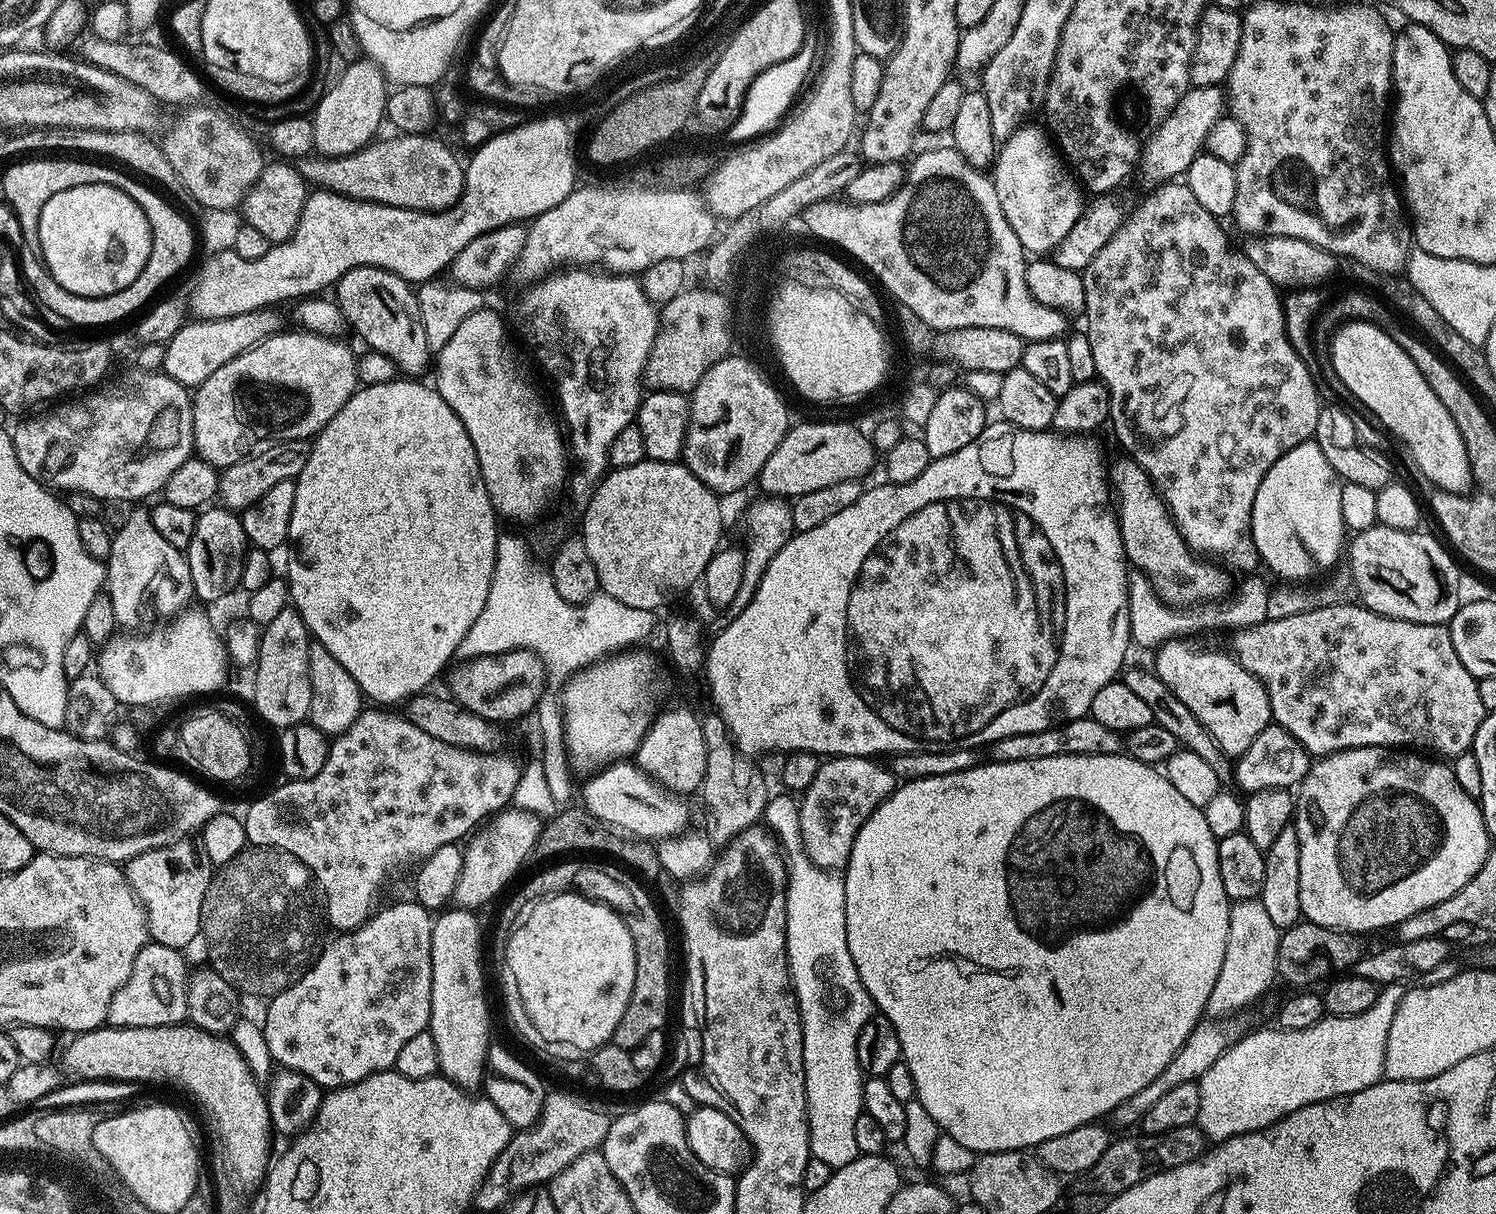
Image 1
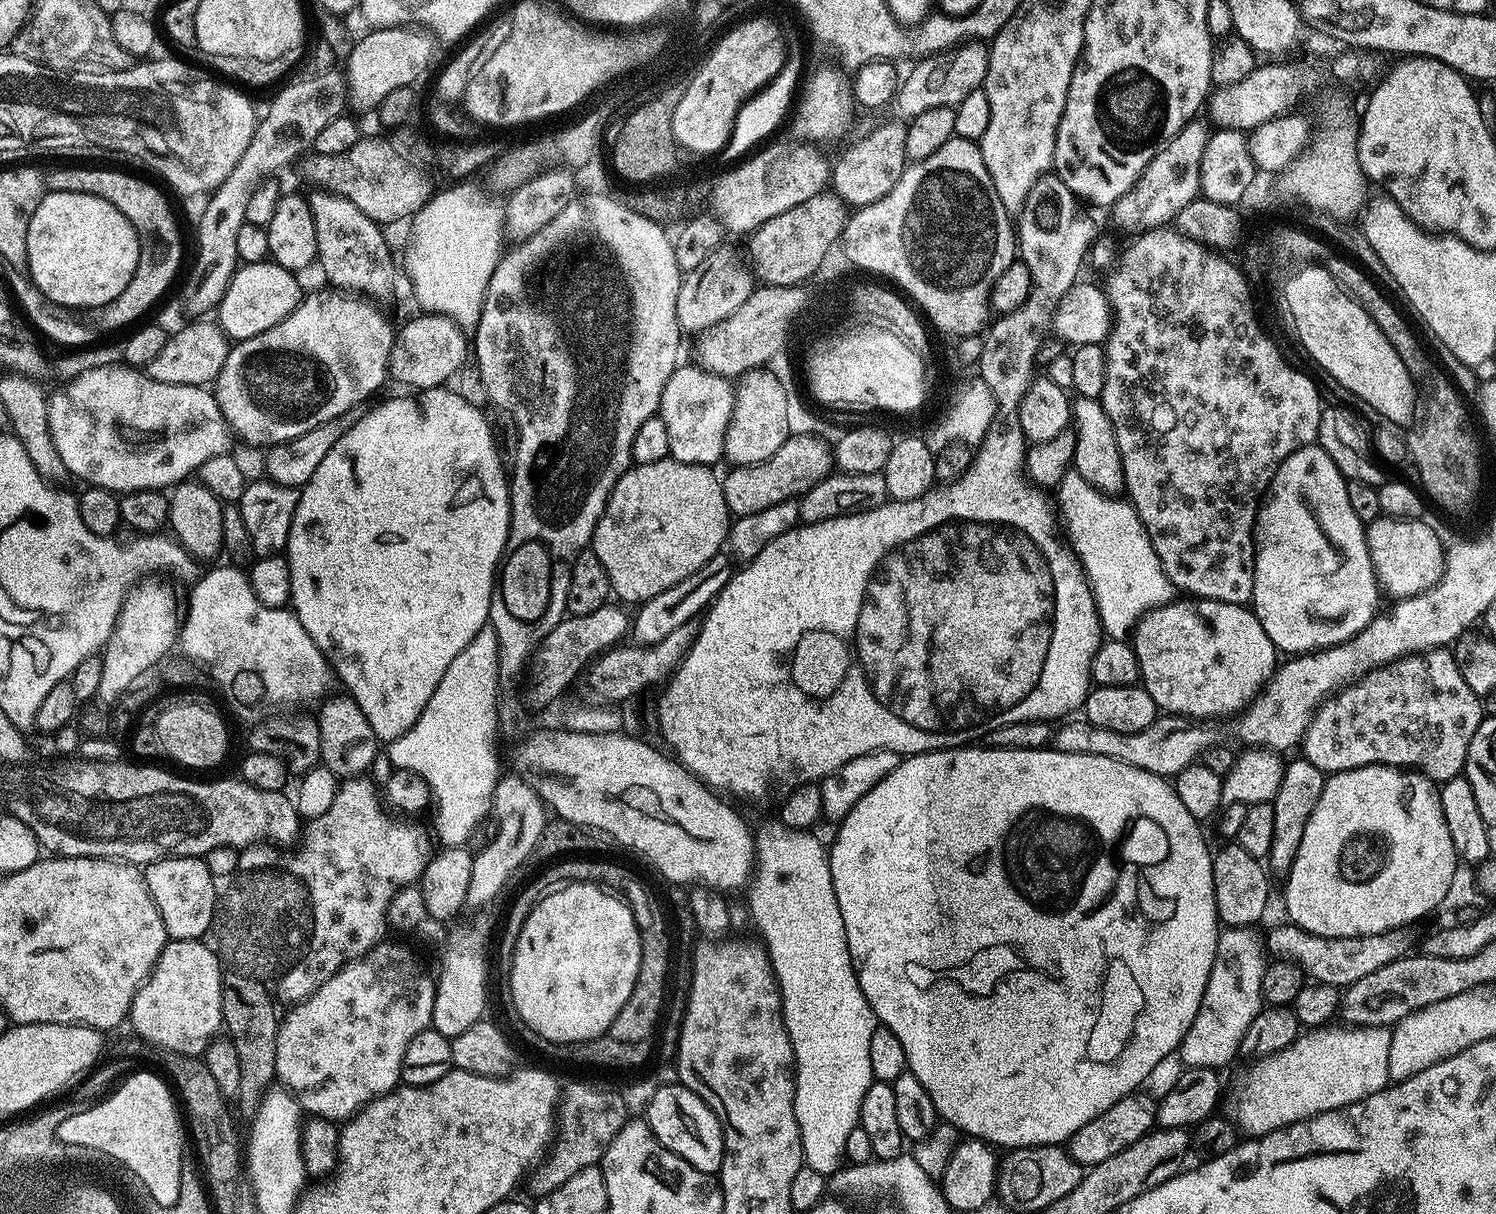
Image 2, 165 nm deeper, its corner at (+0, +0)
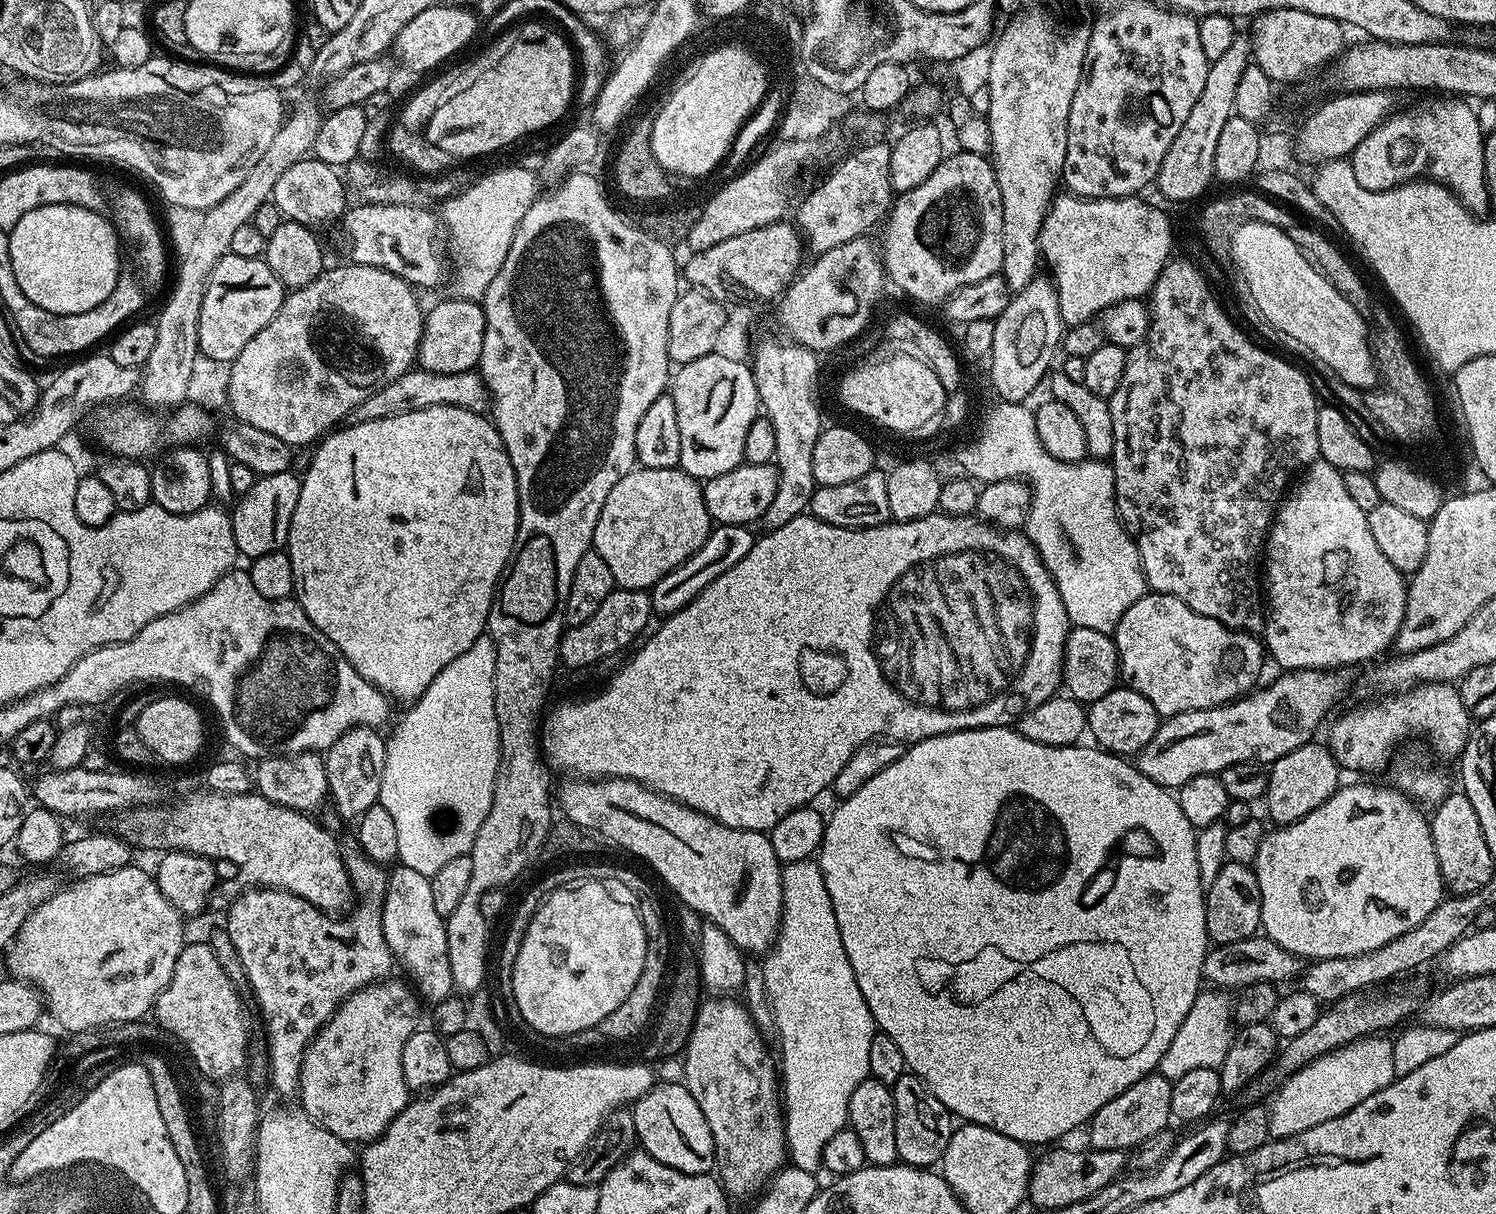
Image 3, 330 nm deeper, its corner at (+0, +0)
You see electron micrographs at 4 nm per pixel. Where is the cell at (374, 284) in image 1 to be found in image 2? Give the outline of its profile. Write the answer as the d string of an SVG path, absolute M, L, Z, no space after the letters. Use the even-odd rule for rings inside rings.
M313 191L311 193L313 196L309 195L307 197L308 205L310 206L310 210L312 211L312 217L314 218L314 230L316 231L316 254L318 257L318 264L319 267L324 267L324 276L326 279L329 280L330 283L333 284L333 289L339 290L341 293L344 294L358 294L354 292L361 292L364 296L369 296L372 300L377 300L378 303L384 304L387 302L388 299L391 298L392 295L396 292L396 268L398 272L398 264L392 261L392 252L388 249L388 244L384 241L384 236L380 231L382 231L381 225L372 221L370 218L366 216L362 212L362 210L358 209L357 206L346 199L344 197L331 195L329 192L325 191Z

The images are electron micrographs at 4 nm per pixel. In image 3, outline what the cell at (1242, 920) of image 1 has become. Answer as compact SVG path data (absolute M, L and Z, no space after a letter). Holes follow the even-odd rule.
M1202 990L1194 998L1194 1006L1190 1006L1190 1014L1178 1026L1178 1034L1174 1034L1174 1042L1166 1054L1162 1054L1159 1075L1175 1081L1182 1074L1190 1074L1190 1070L1215 1068L1217 1070L1226 1062L1226 1050L1230 1050L1234 1035L1234 1000L1224 990Z

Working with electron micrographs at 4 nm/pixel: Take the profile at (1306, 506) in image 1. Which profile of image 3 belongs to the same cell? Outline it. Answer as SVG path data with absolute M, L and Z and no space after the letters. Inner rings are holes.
M1317 458L1314 463L1308 465L1299 477L1298 483L1287 493L1286 499L1281 503L1272 527L1268 529L1266 551L1262 557L1262 568L1266 573L1266 623L1262 633L1262 643L1267 655L1276 664L1281 664L1281 669L1295 670L1298 668L1323 668L1325 670L1340 670L1344 664L1364 664L1375 656L1383 654L1387 648L1391 649L1396 643L1396 635L1402 626L1402 618L1406 614L1409 581L1405 573L1398 570L1391 562L1386 562L1386 554L1378 550L1378 542L1374 542L1374 534L1370 534L1370 522L1368 514L1353 500L1343 484L1343 472L1339 472L1330 462Z

